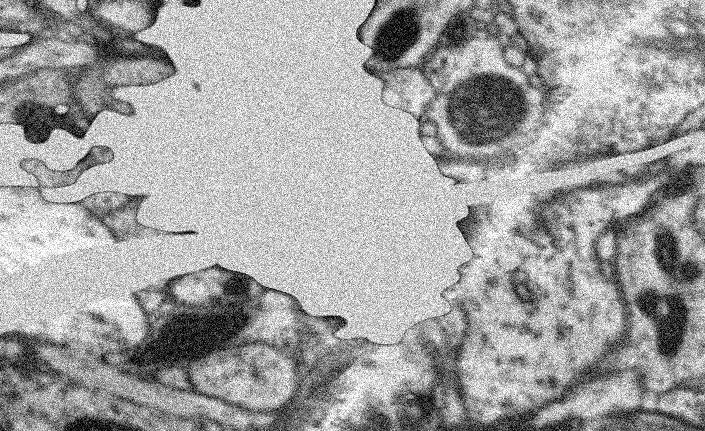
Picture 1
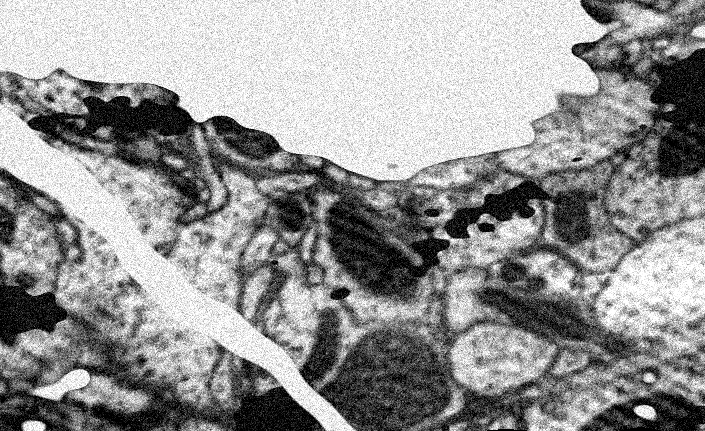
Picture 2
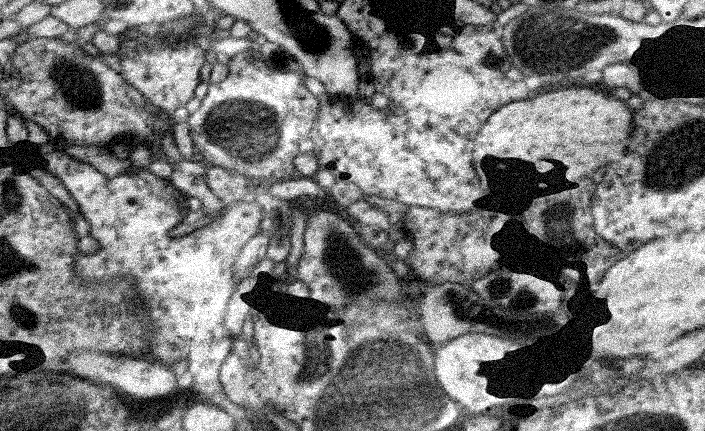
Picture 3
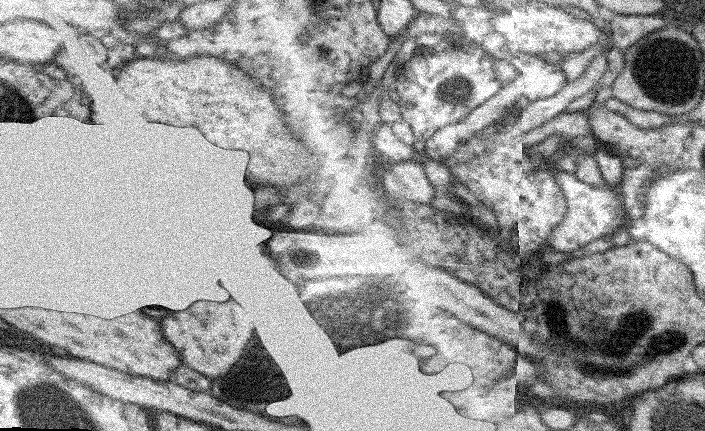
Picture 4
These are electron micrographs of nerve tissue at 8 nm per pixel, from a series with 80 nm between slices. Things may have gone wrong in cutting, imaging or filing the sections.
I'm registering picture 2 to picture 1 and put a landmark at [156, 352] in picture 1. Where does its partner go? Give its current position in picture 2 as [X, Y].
[593, 335]

